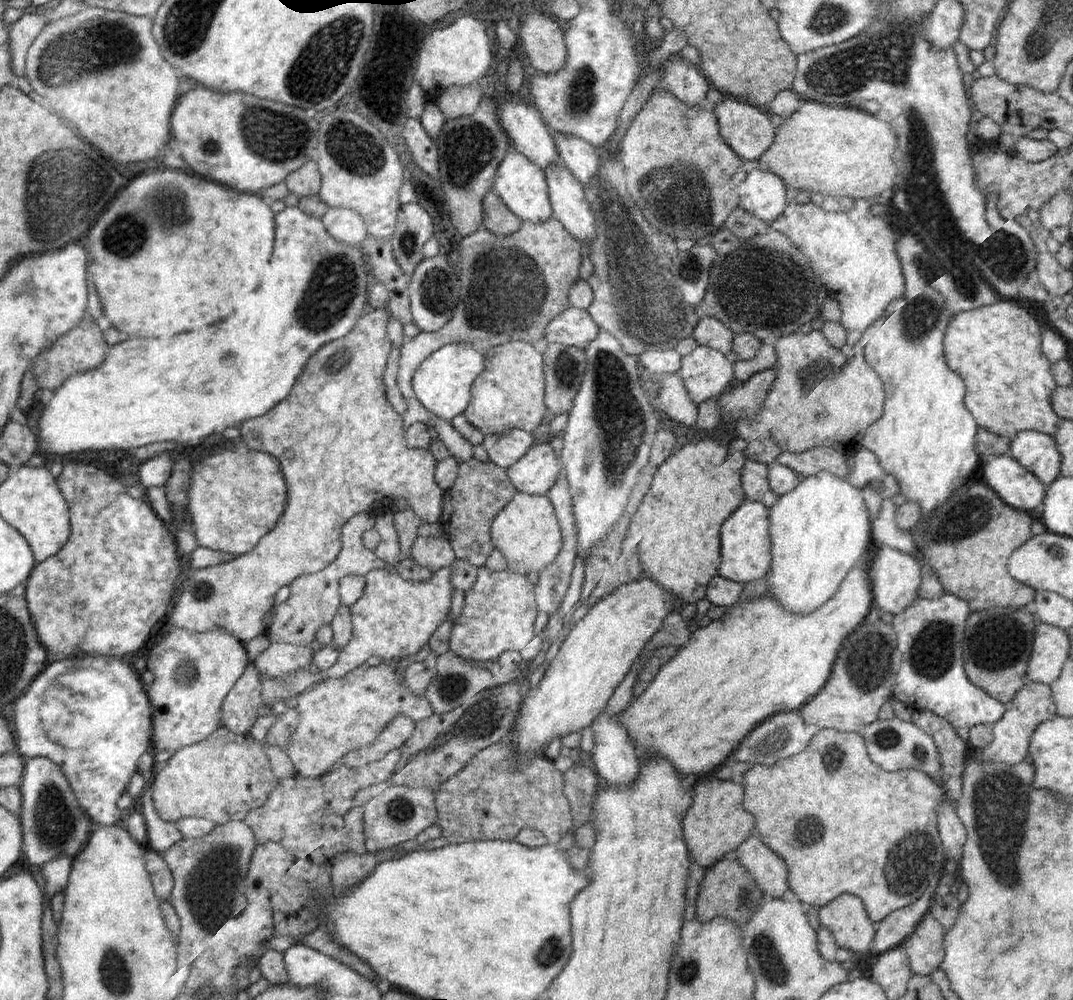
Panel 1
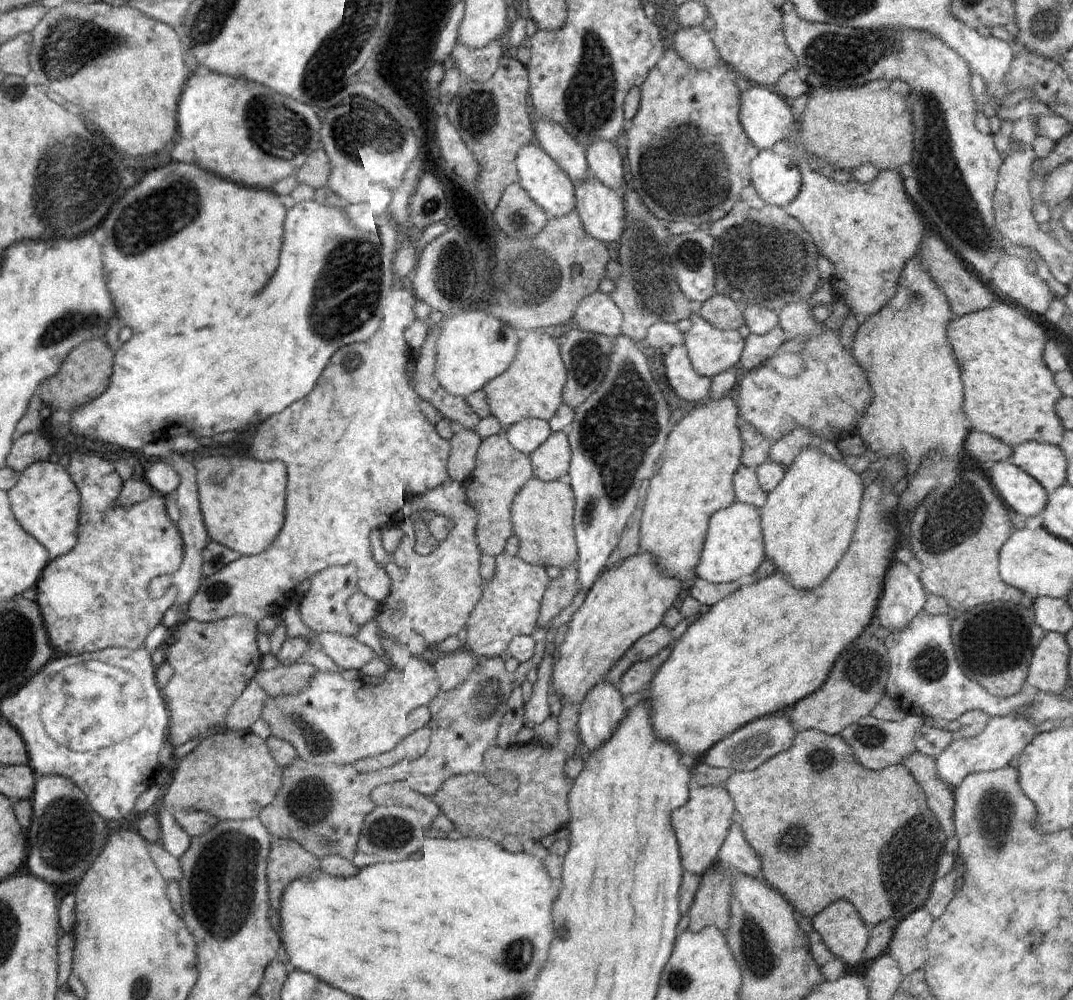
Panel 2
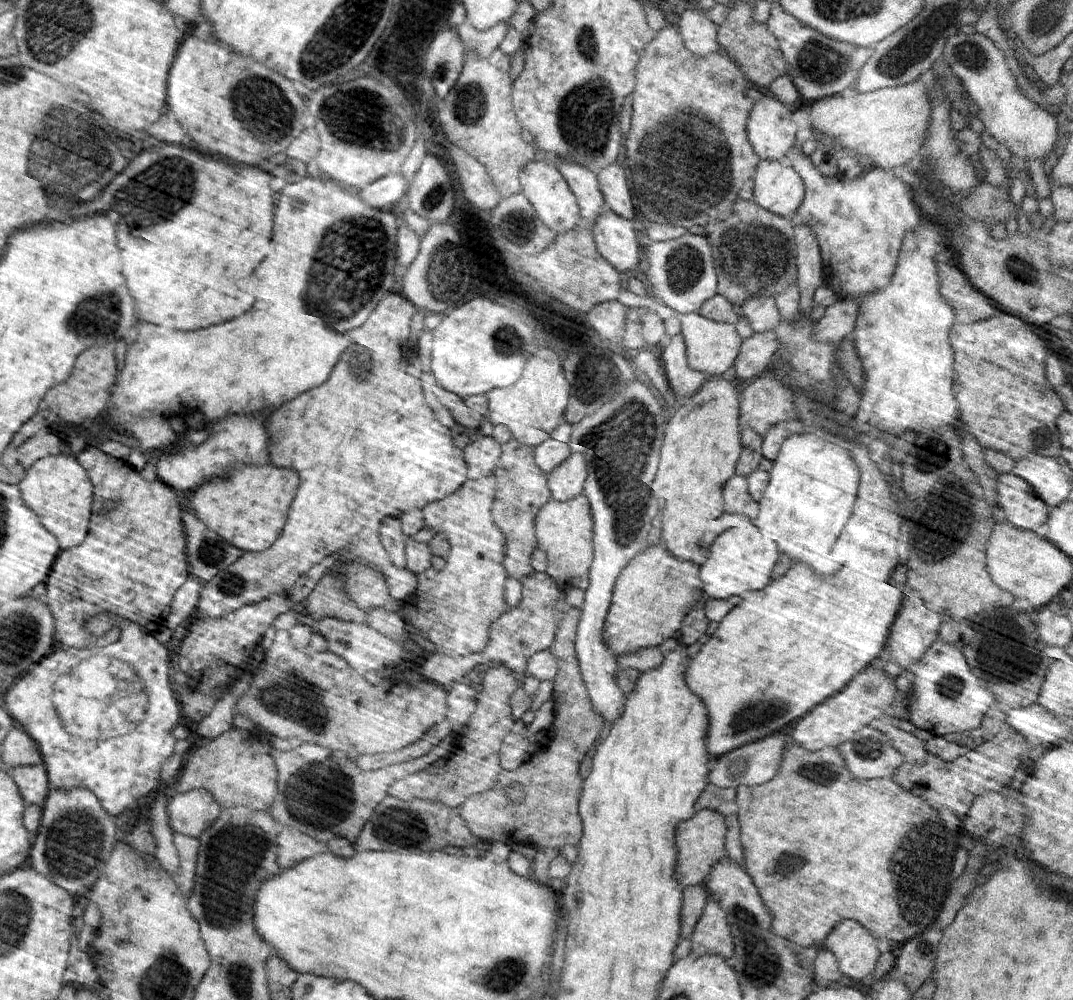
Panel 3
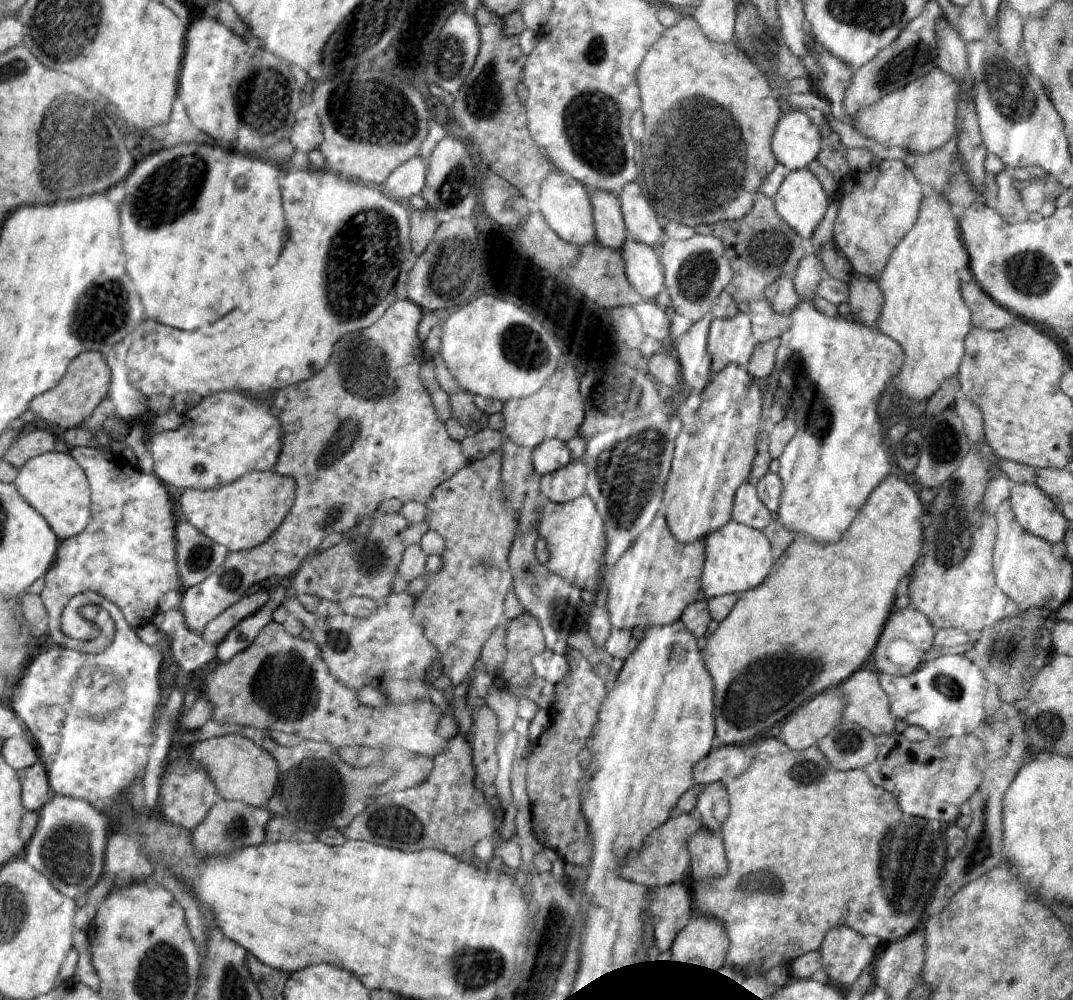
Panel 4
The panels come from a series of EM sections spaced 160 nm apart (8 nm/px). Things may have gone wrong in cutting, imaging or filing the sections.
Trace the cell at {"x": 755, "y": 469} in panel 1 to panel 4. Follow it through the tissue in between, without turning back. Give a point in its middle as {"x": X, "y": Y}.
{"x": 749, "y": 510}

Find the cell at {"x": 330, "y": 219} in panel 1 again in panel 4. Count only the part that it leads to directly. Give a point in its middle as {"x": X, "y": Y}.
{"x": 409, "y": 180}

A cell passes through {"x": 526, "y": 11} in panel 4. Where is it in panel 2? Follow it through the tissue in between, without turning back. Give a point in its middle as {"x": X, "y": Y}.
{"x": 484, "y": 21}

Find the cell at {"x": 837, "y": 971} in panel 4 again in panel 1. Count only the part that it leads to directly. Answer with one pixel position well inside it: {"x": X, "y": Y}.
{"x": 846, "y": 918}

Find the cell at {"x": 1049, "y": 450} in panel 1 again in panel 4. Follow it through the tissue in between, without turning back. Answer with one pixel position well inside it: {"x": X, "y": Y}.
{"x": 1070, "y": 490}

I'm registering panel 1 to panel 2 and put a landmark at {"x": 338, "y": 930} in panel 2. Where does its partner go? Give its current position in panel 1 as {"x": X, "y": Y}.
{"x": 346, "y": 913}

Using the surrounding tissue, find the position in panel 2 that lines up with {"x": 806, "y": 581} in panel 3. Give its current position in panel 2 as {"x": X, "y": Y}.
{"x": 797, "y": 568}

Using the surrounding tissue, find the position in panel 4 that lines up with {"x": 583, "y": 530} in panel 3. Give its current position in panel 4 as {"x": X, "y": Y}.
{"x": 575, "y": 526}

